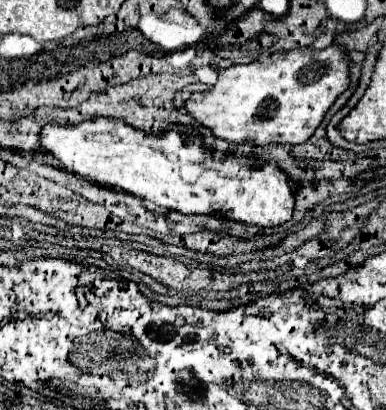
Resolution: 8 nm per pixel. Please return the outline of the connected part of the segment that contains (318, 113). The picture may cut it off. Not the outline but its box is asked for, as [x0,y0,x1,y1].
[184,46,348,146]

